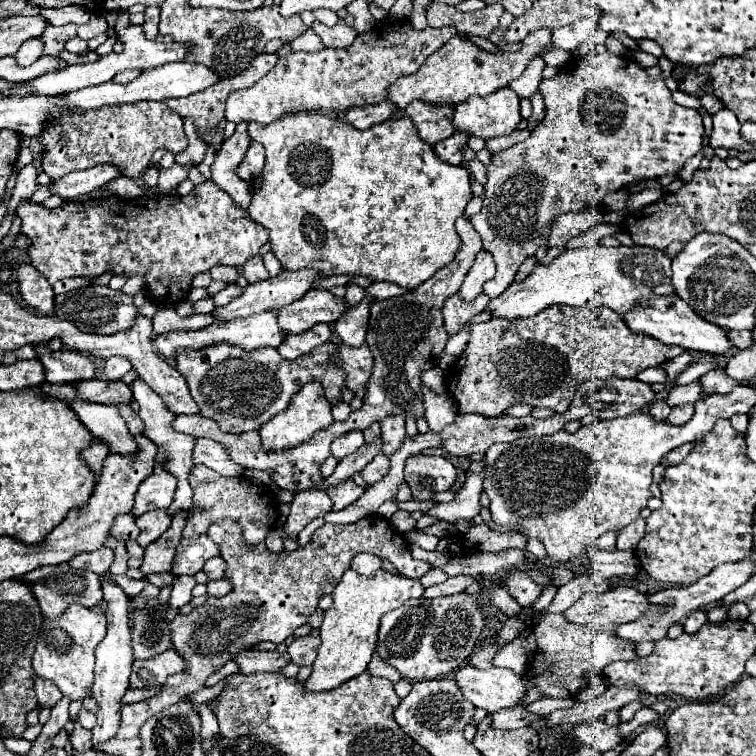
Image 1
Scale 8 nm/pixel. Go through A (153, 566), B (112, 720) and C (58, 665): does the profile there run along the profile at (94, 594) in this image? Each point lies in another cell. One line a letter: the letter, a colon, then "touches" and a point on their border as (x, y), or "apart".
A: apart
B: touches (100, 586)
C: touches (68, 607)

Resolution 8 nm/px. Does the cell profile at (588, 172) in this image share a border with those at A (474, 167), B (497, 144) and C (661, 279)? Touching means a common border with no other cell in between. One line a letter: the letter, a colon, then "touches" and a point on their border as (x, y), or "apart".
A: touches (486, 175)
B: touches (512, 145)
C: touches (502, 292)

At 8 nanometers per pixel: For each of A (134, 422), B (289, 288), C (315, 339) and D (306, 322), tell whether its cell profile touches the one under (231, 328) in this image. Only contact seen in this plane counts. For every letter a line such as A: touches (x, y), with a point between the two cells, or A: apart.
A: apart
B: touches (245, 317)
C: touches (281, 341)
D: touches (278, 324)

